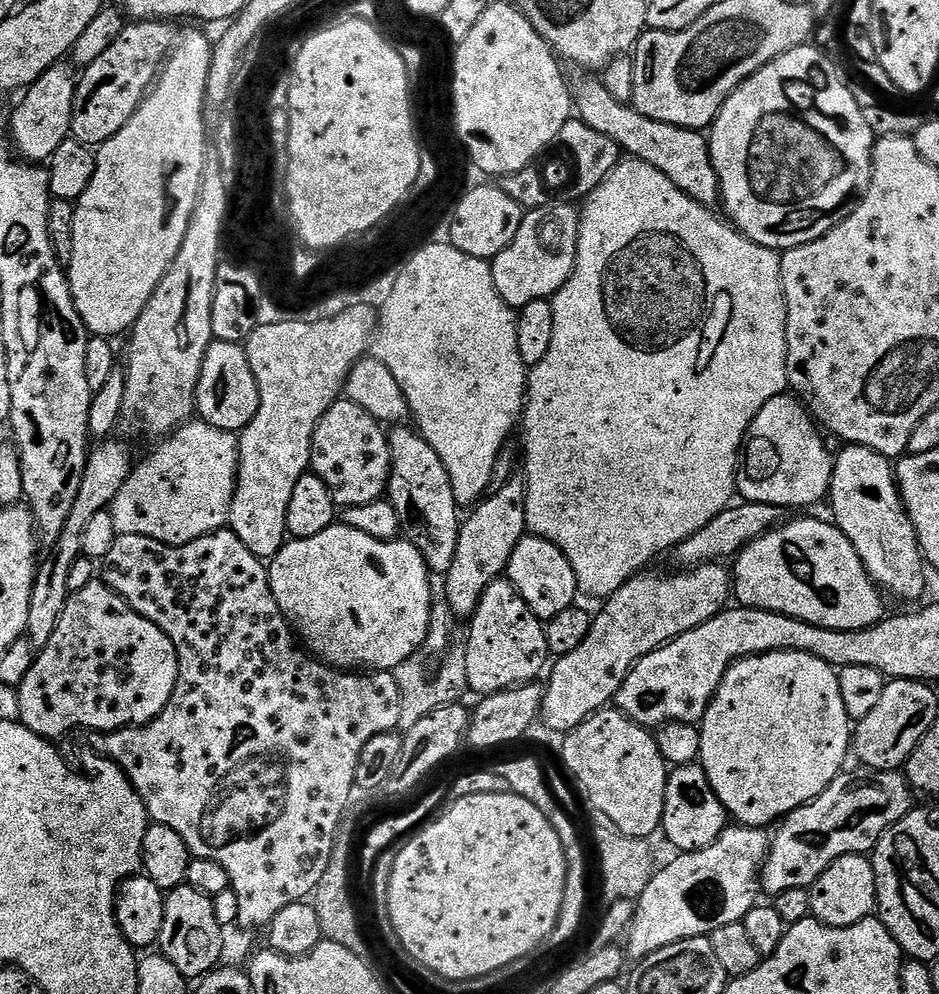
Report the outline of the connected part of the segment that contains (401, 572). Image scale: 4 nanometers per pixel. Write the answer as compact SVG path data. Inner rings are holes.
M343 522L305 540L289 539L267 565L272 597L292 625L303 647L317 660L337 670L392 672L422 642L432 617L432 580L422 554L403 538L379 540Z

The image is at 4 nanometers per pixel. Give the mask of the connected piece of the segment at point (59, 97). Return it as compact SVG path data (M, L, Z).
M61 62L50 66L50 70L46 70L46 74L38 77L19 97L20 105L12 112L10 143L21 161L47 162L54 150L71 137L77 83L77 69L71 63Z

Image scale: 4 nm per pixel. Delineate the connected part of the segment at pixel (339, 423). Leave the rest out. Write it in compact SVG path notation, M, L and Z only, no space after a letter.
M341 398L322 414L316 423L312 439L311 472L330 490L337 509L362 506L381 499L388 490L388 475L392 472L392 455L388 445L388 432L362 406Z

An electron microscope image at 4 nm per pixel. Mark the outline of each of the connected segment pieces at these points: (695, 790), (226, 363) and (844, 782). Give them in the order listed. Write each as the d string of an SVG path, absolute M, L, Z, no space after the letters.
M699 763L673 767L666 782L666 806L662 814L662 836L673 844L677 853L700 851L710 846L729 827L728 811L722 806L714 786Z
M213 339L206 350L202 374L198 378L196 412L199 419L218 430L239 434L252 421L254 414L258 414L259 405L258 382L254 378L254 370L250 370L247 347L243 343Z
M861 767L860 772L841 771L818 798L775 825L768 841L768 856L760 867L759 887L775 898L782 890L811 888L813 882L843 856L859 856L875 849L880 836L914 807L914 793L899 771L877 772Z

